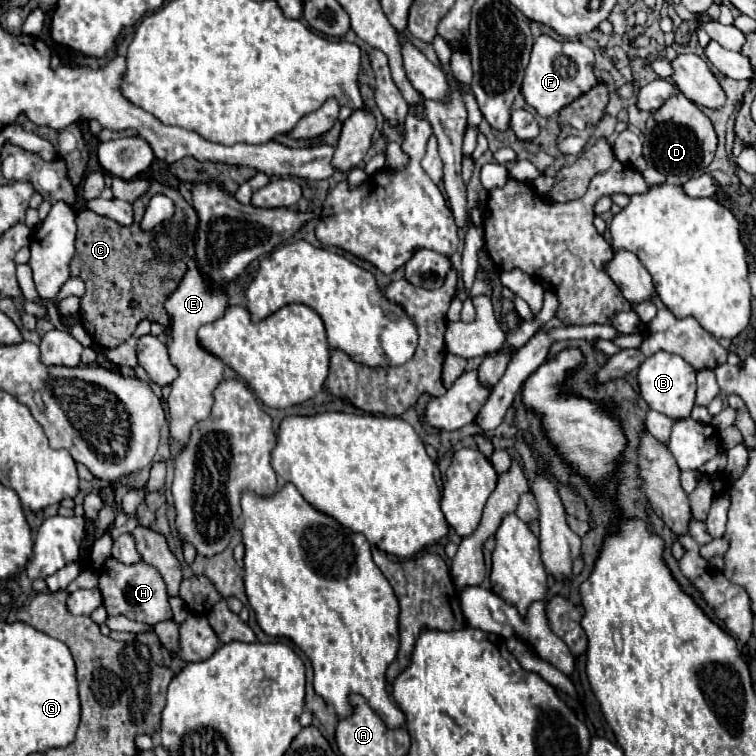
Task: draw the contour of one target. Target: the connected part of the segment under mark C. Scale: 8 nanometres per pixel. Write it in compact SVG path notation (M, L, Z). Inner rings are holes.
M151 183L153 191L165 191L171 201L175 203L177 211L175 217L165 221L163 225L159 225L153 231L143 231L139 227L139 223L133 223L131 227L123 227L107 217L101 217L89 209L83 209L77 215L77 253L71 261L71 275L73 277L81 277L87 285L85 295L81 297L81 319L85 321L83 327L85 331L93 337L93 341L101 347L117 347L121 343L125 343L135 327L139 325L141 319L149 319L149 321L157 321L161 325L165 325L169 329L169 315L163 307L165 299L179 287L183 275L189 269L189 263L195 257L195 229L199 223L199 217L195 213L195 209L191 205L187 205L187 201L181 197L179 191L167 187L167 185L159 185L159 183ZM131 299L135 299L139 303L137 309L131 307Z

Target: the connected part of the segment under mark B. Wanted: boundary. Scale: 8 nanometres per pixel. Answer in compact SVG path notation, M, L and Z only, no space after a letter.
M657 351L655 355L647 357L637 371L637 383L639 383L639 395L645 399L645 403L671 419L685 419L689 417L693 405L695 405L695 369L681 359L679 355Z

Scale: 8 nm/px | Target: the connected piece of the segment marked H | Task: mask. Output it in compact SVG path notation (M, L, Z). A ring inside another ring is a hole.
M109 557L99 575L99 589L103 593L103 605L107 609L107 615L123 615L127 619L145 621L149 625L157 625L159 621L173 617L165 591L165 581L155 567L143 561L135 565L123 565L117 559Z

